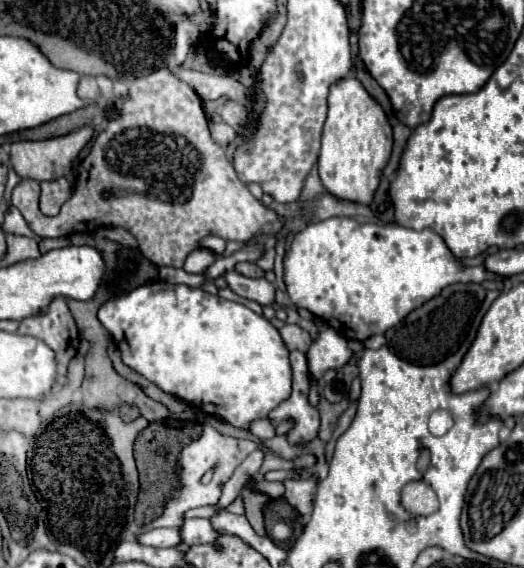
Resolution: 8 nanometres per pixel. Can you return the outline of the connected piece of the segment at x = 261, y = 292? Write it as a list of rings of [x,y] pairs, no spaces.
[[[226,271],[224,279],[228,287],[244,299],[252,299],[260,305],[270,305],[274,301],[274,285],[268,283],[266,279],[250,279],[236,271]]]

